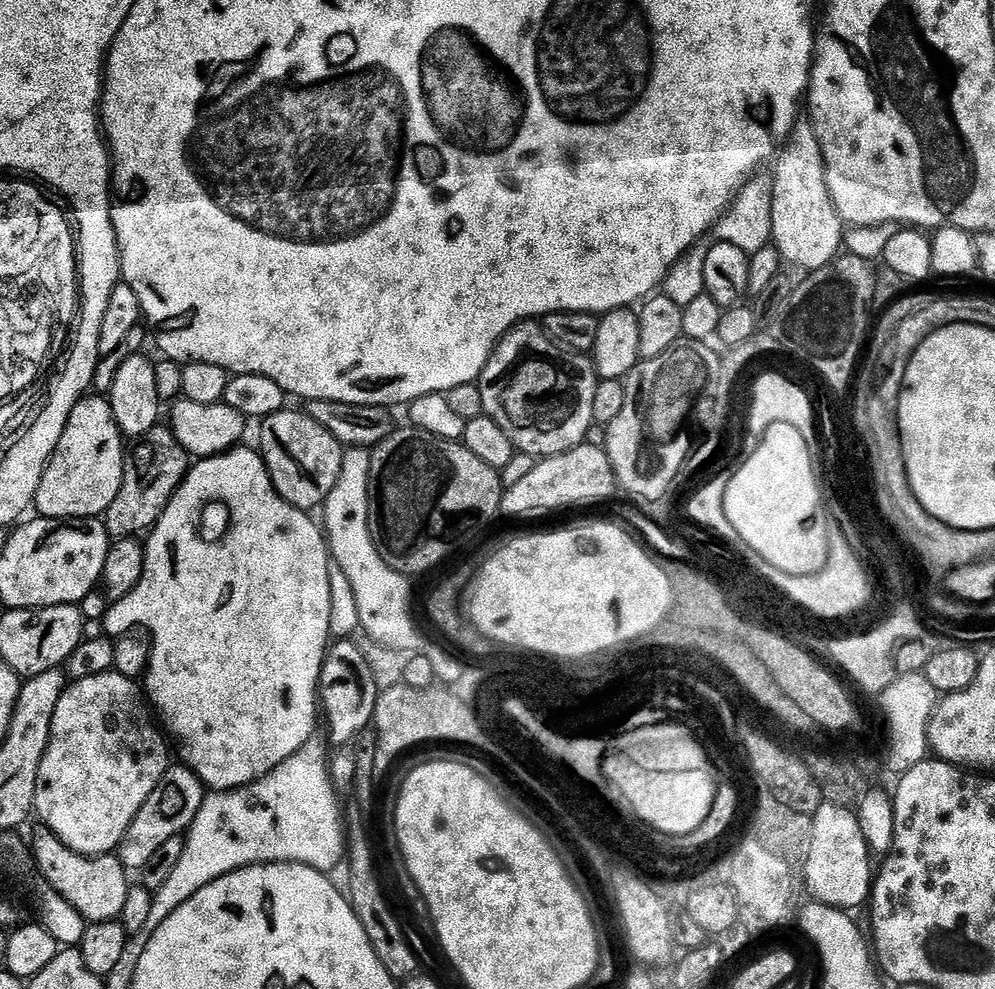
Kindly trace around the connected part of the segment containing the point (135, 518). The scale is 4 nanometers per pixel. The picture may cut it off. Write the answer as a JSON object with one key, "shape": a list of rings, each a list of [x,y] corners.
{"shape":[[[167,427],[152,428],[133,444],[136,445],[133,448],[131,445],[124,457],[124,477],[118,498],[110,502],[102,517],[104,528],[113,541],[136,538],[147,533],[160,517],[168,499],[176,492],[176,487],[184,481],[190,467],[189,454]]]}

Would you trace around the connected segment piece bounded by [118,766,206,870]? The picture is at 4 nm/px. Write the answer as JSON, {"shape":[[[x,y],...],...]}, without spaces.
{"shape":[[[169,766],[166,774],[158,782],[158,786],[154,786],[154,794],[146,798],[142,810],[138,810],[134,822],[130,822],[122,838],[118,855],[125,869],[146,867],[175,836],[183,837],[191,828],[205,795],[204,785],[189,768]]]}

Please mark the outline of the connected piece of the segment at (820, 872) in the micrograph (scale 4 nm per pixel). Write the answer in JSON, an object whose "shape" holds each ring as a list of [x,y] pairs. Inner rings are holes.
{"shape":[[[821,803],[812,816],[812,841],[804,863],[804,882],[813,901],[831,908],[853,910],[869,903],[874,883],[874,857],[862,838],[860,817],[852,808]]]}

